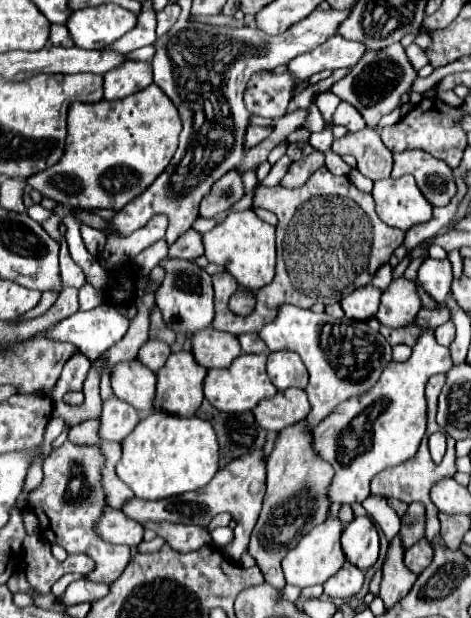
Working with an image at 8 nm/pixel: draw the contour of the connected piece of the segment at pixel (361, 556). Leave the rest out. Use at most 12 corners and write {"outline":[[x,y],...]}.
{"outline":[[354,517],[340,543],[362,571],[378,559],[378,531],[370,517]]}

